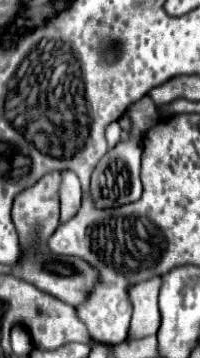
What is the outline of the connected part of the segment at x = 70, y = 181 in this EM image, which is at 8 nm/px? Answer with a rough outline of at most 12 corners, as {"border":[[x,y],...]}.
{"border":[[63,172],[59,190],[60,222],[81,206],[81,186],[73,172]]}

